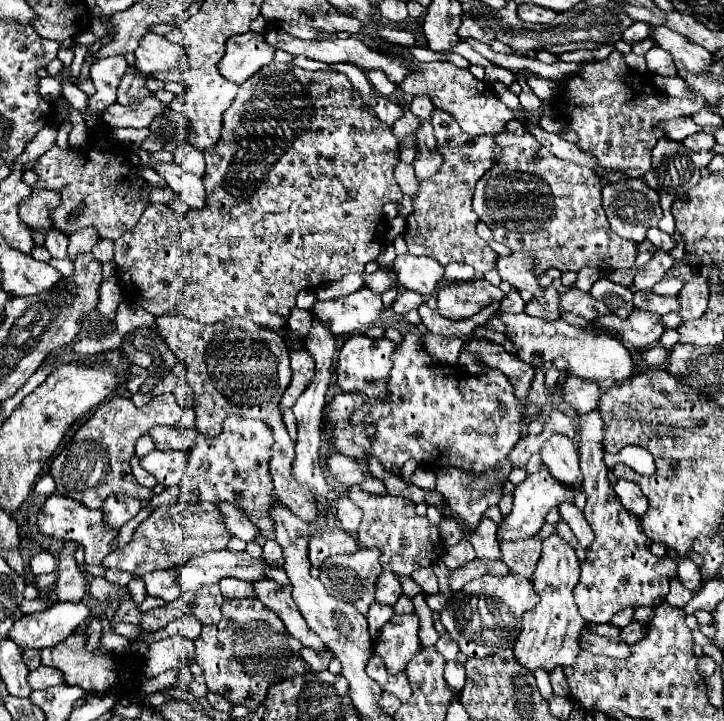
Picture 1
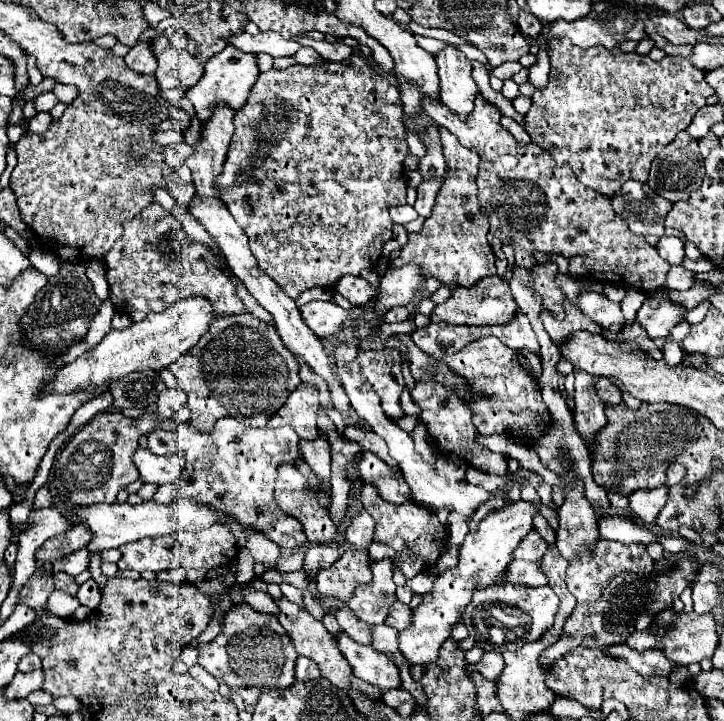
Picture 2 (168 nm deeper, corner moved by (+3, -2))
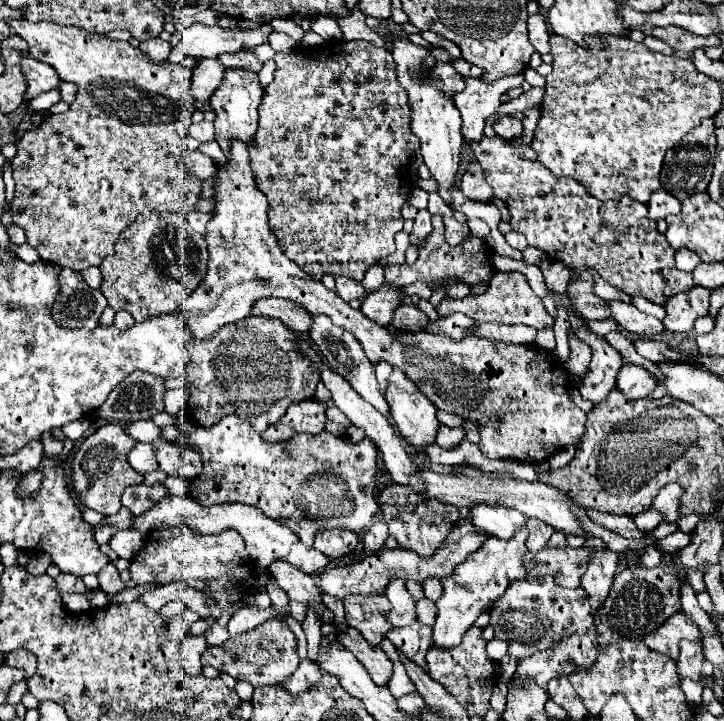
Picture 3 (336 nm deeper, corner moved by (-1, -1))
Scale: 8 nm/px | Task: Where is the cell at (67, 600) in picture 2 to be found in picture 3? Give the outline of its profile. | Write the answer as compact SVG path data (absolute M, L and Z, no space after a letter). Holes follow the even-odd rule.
M64 594L62 602L64 602L64 608L68 612L86 612L86 610L90 610L90 600L84 594Z

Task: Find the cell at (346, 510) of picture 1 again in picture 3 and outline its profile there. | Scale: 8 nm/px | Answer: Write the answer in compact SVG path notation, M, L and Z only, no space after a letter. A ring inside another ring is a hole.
M376 522L372 528L368 528L362 536L362 544L370 552L378 552L384 548L384 540L388 538L388 526L386 522Z

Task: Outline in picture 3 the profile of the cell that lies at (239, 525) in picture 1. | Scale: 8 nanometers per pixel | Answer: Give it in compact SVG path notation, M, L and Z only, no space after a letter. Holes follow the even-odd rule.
M274 560L268 570L272 572L276 584L288 594L290 600L298 600L302 604L322 604L320 588L318 588L318 574L304 574L298 572L286 560Z

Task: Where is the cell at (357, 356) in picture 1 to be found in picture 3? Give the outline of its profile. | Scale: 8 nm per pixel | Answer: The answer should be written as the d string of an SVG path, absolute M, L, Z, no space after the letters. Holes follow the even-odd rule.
M392 368L392 376L386 388L386 400L390 402L392 420L398 424L398 432L416 450L424 450L426 444L434 442L440 426L436 418L436 406L414 388L400 368Z

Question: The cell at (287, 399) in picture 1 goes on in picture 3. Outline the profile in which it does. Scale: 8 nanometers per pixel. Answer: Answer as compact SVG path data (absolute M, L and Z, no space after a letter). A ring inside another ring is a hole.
M304 400L298 404L292 404L286 414L274 422L272 426L262 432L262 436L268 442L282 442L290 440L296 432L308 432L308 434L320 434L326 424L326 404L318 400Z

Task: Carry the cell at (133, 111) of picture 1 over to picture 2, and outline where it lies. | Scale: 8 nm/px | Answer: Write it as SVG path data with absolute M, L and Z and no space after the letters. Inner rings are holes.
M170 105L170 119L160 123L158 127L154 127L156 131L168 131L168 129L180 129L180 131L188 131L190 127L190 115L184 109L176 109L174 105Z

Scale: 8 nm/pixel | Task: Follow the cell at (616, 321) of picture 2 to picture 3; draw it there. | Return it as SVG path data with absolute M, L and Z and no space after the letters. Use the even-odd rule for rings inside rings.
M608 302L608 308L612 312L612 318L628 332L640 334L640 336L648 336L648 334L660 334L664 332L662 322L654 316L648 316L640 310L636 310L632 304L626 302Z

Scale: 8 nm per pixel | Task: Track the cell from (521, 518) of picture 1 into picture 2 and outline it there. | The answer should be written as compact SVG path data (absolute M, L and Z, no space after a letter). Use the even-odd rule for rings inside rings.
M516 501L508 507L488 513L486 519L480 521L474 533L466 535L466 541L460 547L460 559L456 567L446 569L436 577L434 589L424 595L424 601L412 611L412 625L406 631L398 633L400 651L410 663L430 663L438 657L438 649L450 637L452 627L462 621L462 613L472 599L472 593L478 587L500 585L506 581L506 565L510 565L512 551L516 545L528 535L532 529L532 517L538 509L526 501Z

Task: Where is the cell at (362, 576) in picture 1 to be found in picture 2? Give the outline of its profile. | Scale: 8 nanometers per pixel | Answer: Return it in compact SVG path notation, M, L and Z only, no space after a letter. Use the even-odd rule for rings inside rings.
M388 559L374 561L370 565L374 581L368 585L360 585L354 593L354 597L348 601L348 607L366 623L378 625L384 623L390 605L396 601L394 595L394 581L392 581L392 563Z

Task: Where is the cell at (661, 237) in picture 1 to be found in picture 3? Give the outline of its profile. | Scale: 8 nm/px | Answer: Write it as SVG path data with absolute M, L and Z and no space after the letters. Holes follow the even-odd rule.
M678 248L674 252L674 260L676 260L676 266L686 272L692 272L700 264L700 258L694 252L690 252L688 248Z

